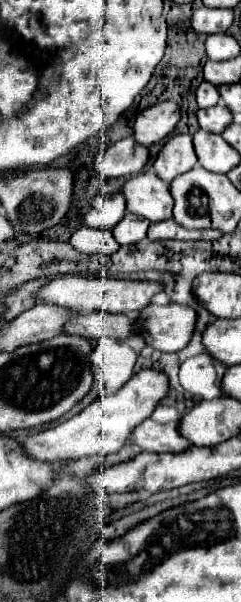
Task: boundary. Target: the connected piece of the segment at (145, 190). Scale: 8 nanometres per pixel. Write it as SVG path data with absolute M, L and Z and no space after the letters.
M154 172L132 176L122 186L126 208L150 222L162 222L172 218L174 200L170 196L168 184L162 182Z

